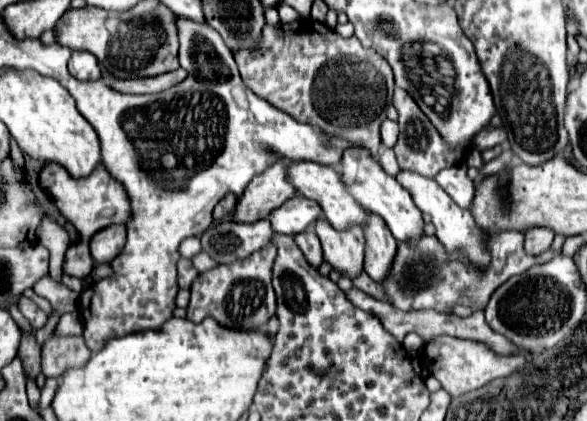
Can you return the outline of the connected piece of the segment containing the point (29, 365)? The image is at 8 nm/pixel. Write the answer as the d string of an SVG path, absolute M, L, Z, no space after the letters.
M22 334L18 358L24 364L24 374L30 376L32 380L36 380L36 376L40 374L40 356L38 354L40 354L40 344L36 342L34 334Z

